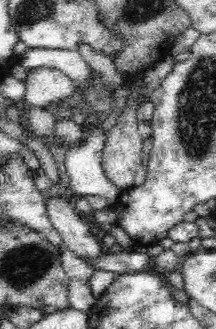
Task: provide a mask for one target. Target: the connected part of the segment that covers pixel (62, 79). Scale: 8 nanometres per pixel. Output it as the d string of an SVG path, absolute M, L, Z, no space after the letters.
M47 67L30 70L24 81L22 100L35 108L44 108L50 102L64 100L78 88L72 77Z

